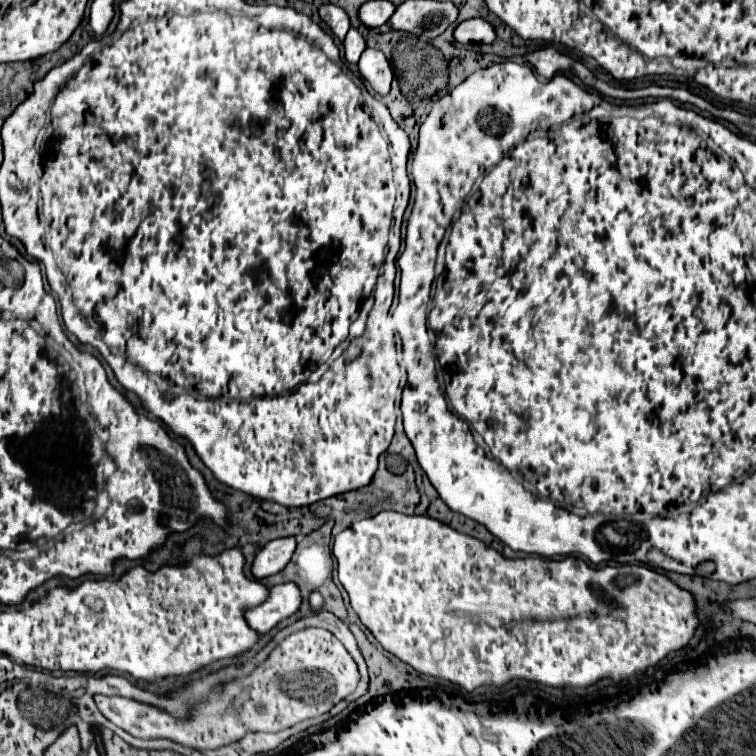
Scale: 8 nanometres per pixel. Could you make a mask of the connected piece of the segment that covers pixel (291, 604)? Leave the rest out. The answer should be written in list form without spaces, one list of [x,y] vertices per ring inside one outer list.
[[[295,582],[277,584],[271,588],[269,600],[265,600],[265,604],[257,608],[251,608],[249,612],[245,612],[245,616],[251,628],[257,628],[257,632],[265,634],[273,630],[281,620],[293,616],[301,608],[301,604],[301,588]]]

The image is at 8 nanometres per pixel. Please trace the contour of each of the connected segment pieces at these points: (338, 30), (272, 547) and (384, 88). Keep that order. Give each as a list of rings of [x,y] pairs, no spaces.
[[[323,4],[319,8],[319,16],[323,22],[327,22],[331,26],[331,30],[335,32],[335,36],[339,40],[345,40],[349,28],[351,28],[351,22],[349,22],[349,16],[343,8],[339,8],[335,4]]]
[[[285,536],[285,538],[277,538],[277,540],[267,542],[263,546],[263,550],[257,552],[257,556],[255,556],[253,576],[261,580],[265,576],[277,574],[279,570],[283,570],[287,566],[295,548],[297,548],[297,538],[295,536]]]
[[[367,48],[359,60],[359,72],[379,96],[389,94],[393,82],[393,68],[381,50]]]

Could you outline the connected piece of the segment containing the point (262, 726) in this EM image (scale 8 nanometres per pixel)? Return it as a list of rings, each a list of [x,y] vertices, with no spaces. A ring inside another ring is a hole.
[[[305,628],[287,636],[249,678],[221,686],[207,702],[195,706],[193,716],[183,722],[121,696],[97,694],[95,704],[103,716],[135,738],[167,738],[187,748],[215,750],[241,740],[247,732],[279,732],[307,718],[327,714],[337,702],[353,694],[357,684],[359,668],[345,646],[329,630]]]

